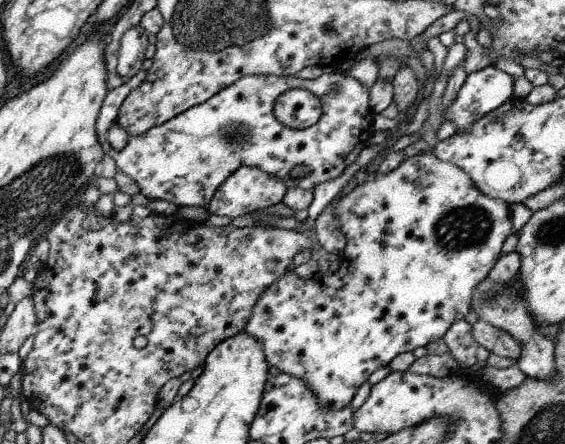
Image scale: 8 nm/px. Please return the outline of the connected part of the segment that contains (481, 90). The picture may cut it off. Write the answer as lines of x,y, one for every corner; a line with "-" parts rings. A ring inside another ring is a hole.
492,64
489,67
468,74
454,102
444,109
444,116
452,124
456,124
457,130
468,130
470,126
478,122
485,114
496,110
505,102
511,101
514,96
514,79
512,75
496,68

